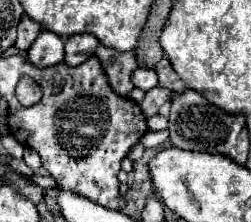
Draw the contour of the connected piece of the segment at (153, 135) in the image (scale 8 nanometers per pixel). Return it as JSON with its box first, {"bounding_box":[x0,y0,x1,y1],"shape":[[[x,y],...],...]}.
{"bounding_box":[140,129,168,149],"shape":[[[164,129],[164,131],[148,131],[148,133],[140,139],[140,143],[142,143],[144,147],[150,147],[150,149],[160,147],[160,145],[164,145],[166,141],[168,141],[168,129]]]}

